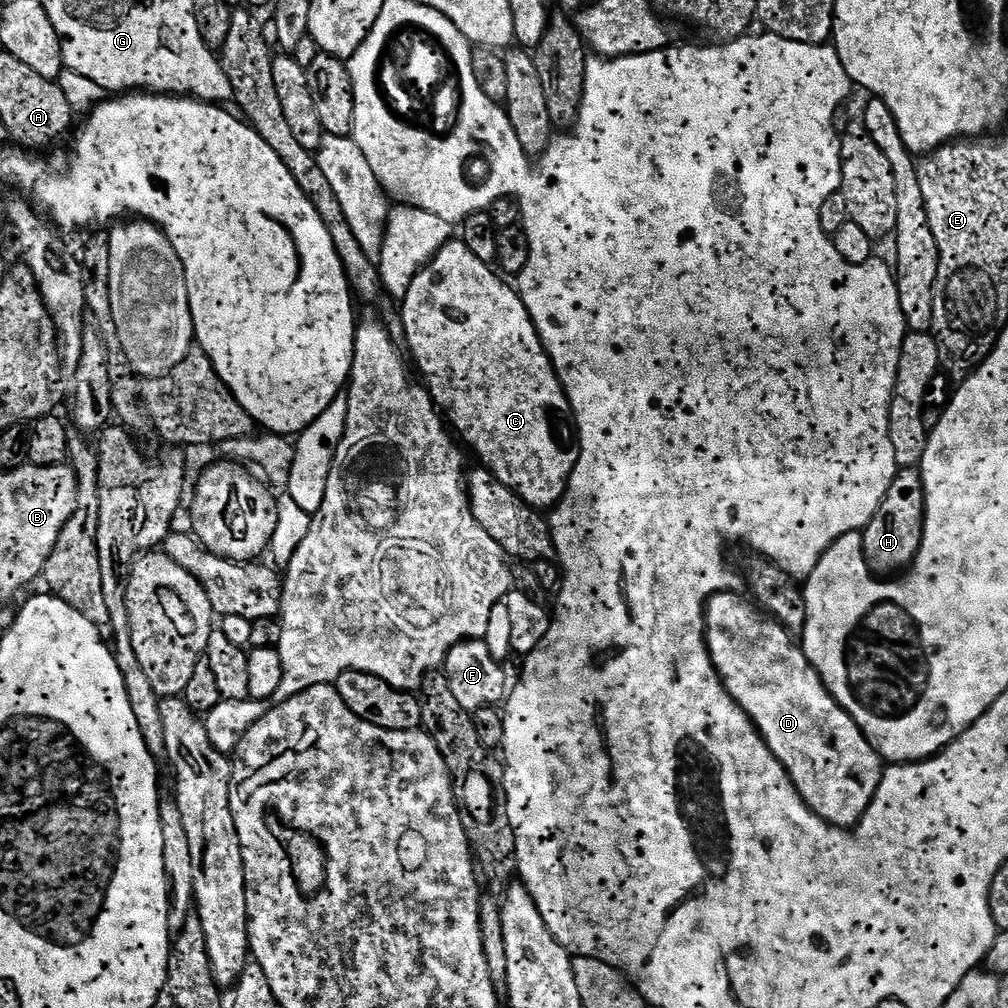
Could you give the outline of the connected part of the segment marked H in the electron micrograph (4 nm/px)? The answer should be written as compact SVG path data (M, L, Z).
M919 467L901 468L893 475L890 490L878 506L878 514L864 527L864 557L876 574L896 574L899 568L907 569L916 559L924 537L924 480Z

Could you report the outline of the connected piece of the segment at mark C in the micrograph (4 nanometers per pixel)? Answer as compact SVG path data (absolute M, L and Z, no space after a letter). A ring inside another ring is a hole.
M462 239L449 240L417 274L414 282L410 282L410 290L402 301L402 340L412 351L411 363L416 363L424 375L422 384L433 404L443 413L454 432L456 427L455 435L480 455L479 463L531 508L552 510L568 488L568 479L578 455L572 407L550 358L544 352L534 322L520 300L519 291L513 285L511 288L503 284L499 280L501 277L492 270L489 264L474 256Z

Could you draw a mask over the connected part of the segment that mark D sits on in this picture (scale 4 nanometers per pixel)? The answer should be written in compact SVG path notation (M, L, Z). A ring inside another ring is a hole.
M736 590L708 597L704 609L704 631L716 673L724 681L724 689L732 695L734 702L738 702L740 709L752 719L752 725L762 734L774 758L782 762L808 809L827 824L851 830L866 814L884 777L885 765L854 718L850 718L847 710L828 693L822 678L806 658L803 647L792 641L795 640L793 633L779 620L761 611L751 599L748 600L743 600Z

